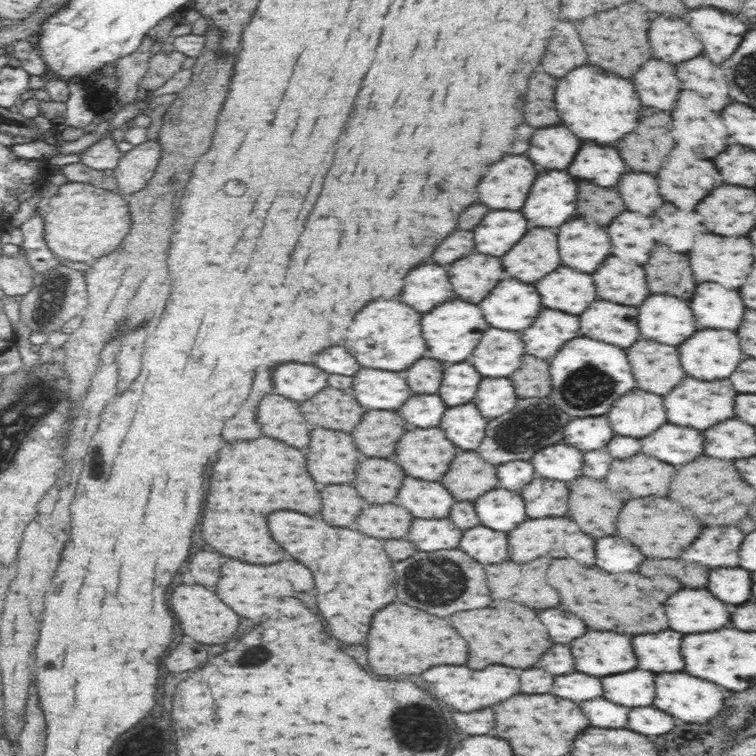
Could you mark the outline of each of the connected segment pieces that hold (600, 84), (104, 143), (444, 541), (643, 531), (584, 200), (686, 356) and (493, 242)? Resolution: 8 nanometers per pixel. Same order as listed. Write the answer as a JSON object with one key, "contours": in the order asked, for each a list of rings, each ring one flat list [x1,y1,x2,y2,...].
{"contours":[[[580,66,558,80,556,108,562,124,578,138,594,140,596,144,614,144,638,126,642,104,630,80,604,72,598,66]],[[108,136,85,148,78,155,84,165,94,170,104,171,113,169,122,158,123,152,118,149,118,142,112,139,112,136]],[[449,517,438,519,416,518,410,528,408,540,416,544,418,551,432,552,455,549,460,544,463,530]],[[666,494,666,498,648,496,648,498,638,498,638,500,626,502,618,516,616,534,630,540,632,544,636,544,646,556,678,558,682,554,682,550,688,548,704,528,706,528,706,524,702,524,698,520,698,516,694,516,694,508,688,508,682,502,674,500,670,494]],[[578,182,578,212,582,216,594,218,598,224,606,226,620,212,626,210,622,198,614,188,598,188,588,182]],[[698,330,678,350,686,374,706,382,728,378,746,358,736,332,730,330]],[[494,210,474,228,476,248,482,254,502,256,506,254,528,230,528,220,520,212]]]}

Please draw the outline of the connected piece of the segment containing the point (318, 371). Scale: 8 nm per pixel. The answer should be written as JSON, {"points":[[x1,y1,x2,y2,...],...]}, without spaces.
{"points":[[282,364,276,366,274,370,274,386,276,392,290,398,290,400,298,400,304,402,308,398,312,398,314,394,320,392,322,388,328,387,328,375,316,364]]}

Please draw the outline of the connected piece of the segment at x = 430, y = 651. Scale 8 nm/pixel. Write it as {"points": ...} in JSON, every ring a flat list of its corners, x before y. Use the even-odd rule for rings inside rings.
{"points":[[390,604,374,616,374,622,372,622,372,628,368,634,368,662,376,674,406,676,406,674,422,674,428,668,440,666,440,664,450,664,450,666,466,664,468,644,452,628,452,624,448,620,430,616,416,608,410,608,410,610,406,612,406,606],[402,612,406,612,406,614,402,614],[396,644,404,646,404,652,396,652],[394,658,396,658,396,662,388,662]]}

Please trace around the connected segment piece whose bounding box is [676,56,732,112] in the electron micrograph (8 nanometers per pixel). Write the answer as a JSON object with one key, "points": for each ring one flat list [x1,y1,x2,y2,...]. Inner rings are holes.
{"points":[[706,56,692,58,690,62,682,62,676,66,678,78,686,90,694,90,708,100,712,110,724,110,732,100,728,96,728,86,720,66,712,64]]}

